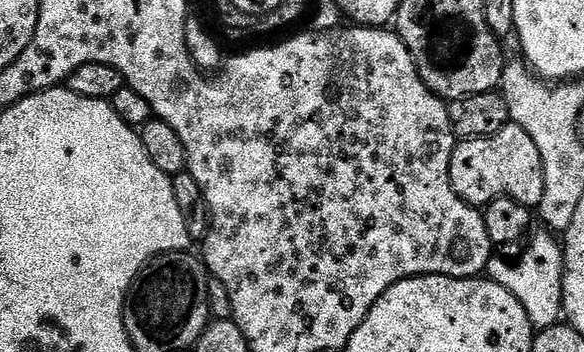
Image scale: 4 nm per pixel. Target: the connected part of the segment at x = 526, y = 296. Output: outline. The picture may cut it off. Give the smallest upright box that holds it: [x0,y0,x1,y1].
[489,230,564,328]

